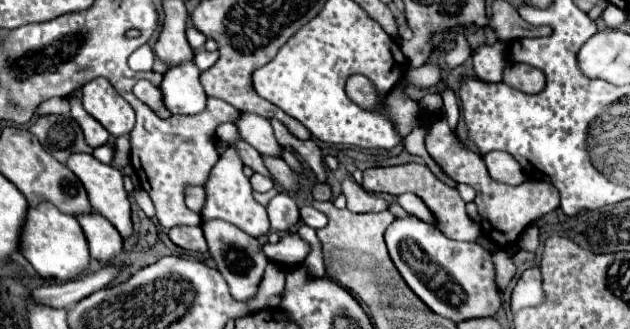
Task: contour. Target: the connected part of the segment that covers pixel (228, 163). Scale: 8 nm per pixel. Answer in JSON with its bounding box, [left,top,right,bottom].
[202,146,270,236]

